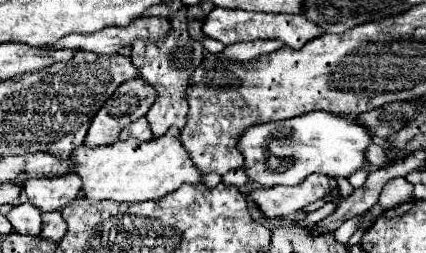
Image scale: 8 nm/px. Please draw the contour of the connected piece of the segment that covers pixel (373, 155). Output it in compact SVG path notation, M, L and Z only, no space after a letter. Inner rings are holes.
M370 145L366 149L366 157L368 157L368 163L372 163L374 167L386 167L390 161L388 161L388 151L380 145Z

